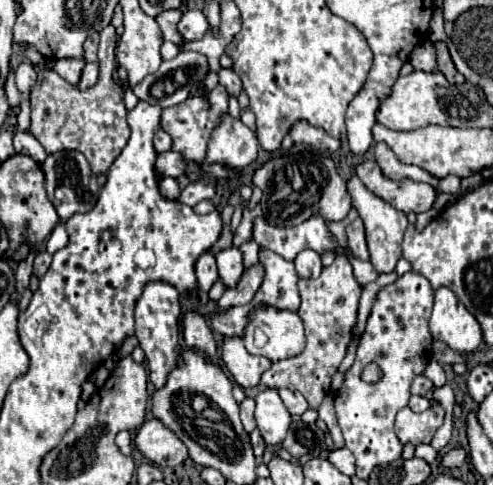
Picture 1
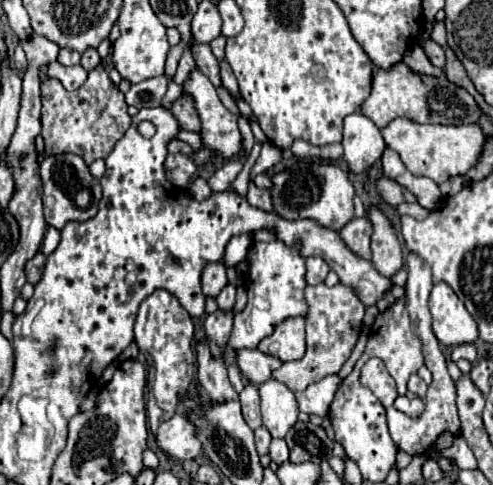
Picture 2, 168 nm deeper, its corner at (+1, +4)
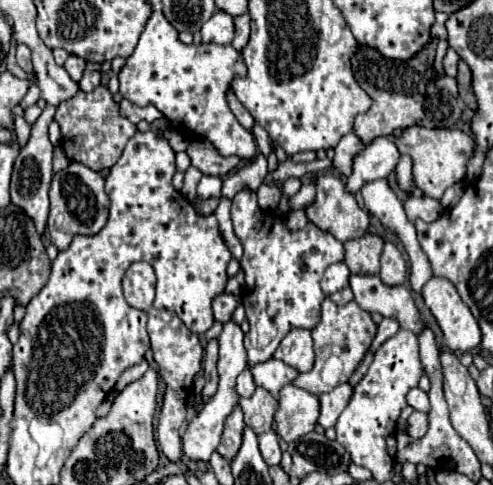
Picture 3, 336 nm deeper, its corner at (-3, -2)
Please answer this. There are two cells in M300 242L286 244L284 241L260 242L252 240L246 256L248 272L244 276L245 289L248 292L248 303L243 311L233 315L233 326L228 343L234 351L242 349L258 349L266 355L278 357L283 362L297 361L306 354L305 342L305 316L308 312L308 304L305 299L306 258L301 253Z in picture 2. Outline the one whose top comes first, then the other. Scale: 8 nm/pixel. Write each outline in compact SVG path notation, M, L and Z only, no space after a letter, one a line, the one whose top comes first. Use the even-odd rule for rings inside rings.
M252 240L245 260L249 266L244 276L248 303L243 311L233 315L233 326L228 340L234 351L256 349L260 341L272 335L276 325L282 321L290 317L306 316L307 257L301 253L301 247L300 242L288 245L280 240L271 242Z
M299 316L276 325L274 333L260 341L257 349L287 362L302 359L306 348L305 316Z

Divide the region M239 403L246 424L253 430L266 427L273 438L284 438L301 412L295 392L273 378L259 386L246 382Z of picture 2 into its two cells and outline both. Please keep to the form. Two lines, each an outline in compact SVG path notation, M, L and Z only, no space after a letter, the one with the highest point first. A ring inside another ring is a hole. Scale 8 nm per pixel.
M270 378L259 385L263 427L273 438L284 438L286 432L299 421L299 405L295 392L287 385Z
M246 382L244 390L239 394L239 403L246 424L248 424L251 429L256 430L258 427L263 426L259 386Z

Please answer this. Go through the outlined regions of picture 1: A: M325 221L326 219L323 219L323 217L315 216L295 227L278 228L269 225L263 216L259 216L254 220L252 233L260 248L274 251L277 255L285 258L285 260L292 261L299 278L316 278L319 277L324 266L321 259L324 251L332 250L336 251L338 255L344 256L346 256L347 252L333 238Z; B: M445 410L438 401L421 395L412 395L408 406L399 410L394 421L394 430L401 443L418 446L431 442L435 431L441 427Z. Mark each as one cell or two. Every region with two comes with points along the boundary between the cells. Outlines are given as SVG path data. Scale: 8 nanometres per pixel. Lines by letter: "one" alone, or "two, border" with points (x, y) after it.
A: two, border (321, 254), (312, 248), (304, 248), (292, 262)
B: two, border (437, 404), (435, 403), (421, 412), (413, 410), (408, 405)

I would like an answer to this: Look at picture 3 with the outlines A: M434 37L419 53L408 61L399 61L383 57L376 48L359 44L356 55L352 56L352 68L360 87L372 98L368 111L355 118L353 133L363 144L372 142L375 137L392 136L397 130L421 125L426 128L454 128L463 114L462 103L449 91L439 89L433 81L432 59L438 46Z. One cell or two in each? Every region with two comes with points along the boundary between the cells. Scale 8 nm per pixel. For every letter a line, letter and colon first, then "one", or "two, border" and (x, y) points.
A: one

